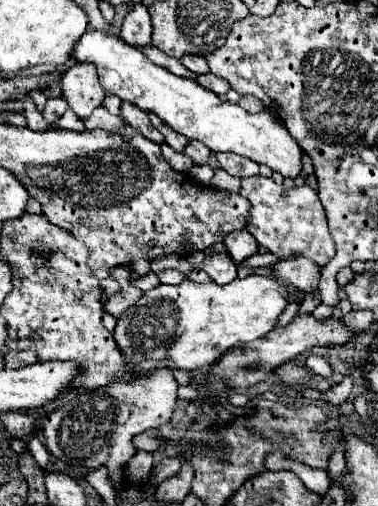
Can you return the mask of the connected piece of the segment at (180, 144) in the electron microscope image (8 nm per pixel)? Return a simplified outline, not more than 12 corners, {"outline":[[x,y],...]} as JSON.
{"outline":[[150,115],[156,129],[174,151],[184,153],[190,139],[174,133],[158,117]]}

